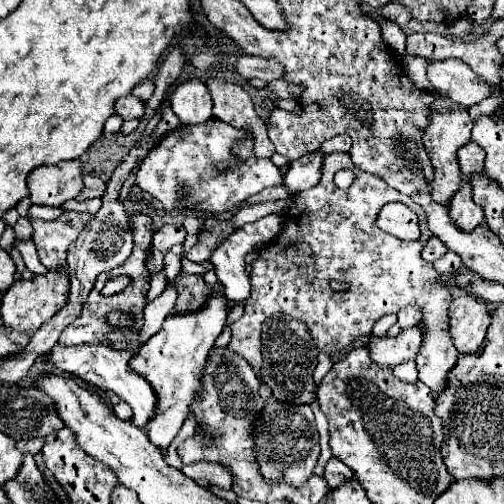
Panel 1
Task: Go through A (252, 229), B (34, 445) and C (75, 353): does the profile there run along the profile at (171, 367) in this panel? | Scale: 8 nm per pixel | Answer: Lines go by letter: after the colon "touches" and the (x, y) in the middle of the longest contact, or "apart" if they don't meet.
A: touches (223, 293)
B: apart
C: touches (151, 387)

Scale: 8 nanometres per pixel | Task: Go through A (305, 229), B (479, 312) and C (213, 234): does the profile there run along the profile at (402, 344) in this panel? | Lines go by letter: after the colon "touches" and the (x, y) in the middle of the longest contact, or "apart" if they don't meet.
A: touches (421, 341)
B: apart
C: apart

